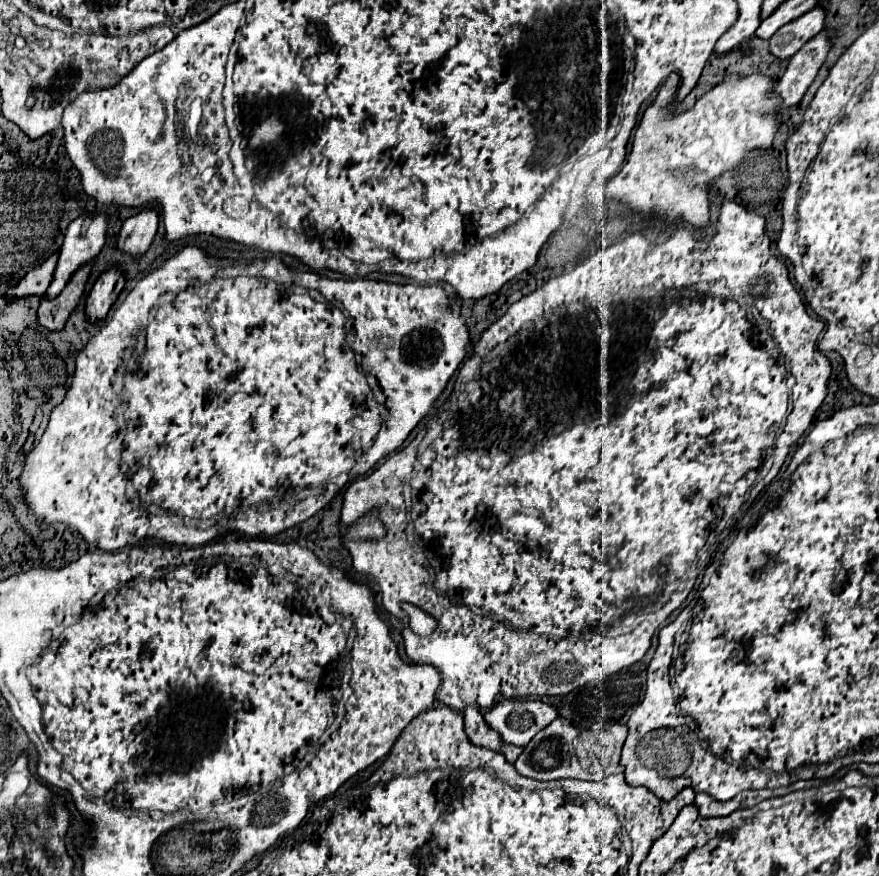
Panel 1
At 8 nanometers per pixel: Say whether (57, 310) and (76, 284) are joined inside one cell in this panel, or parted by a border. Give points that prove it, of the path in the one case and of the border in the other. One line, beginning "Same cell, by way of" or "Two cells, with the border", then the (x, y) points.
Same cell, by way of (71, 299)

